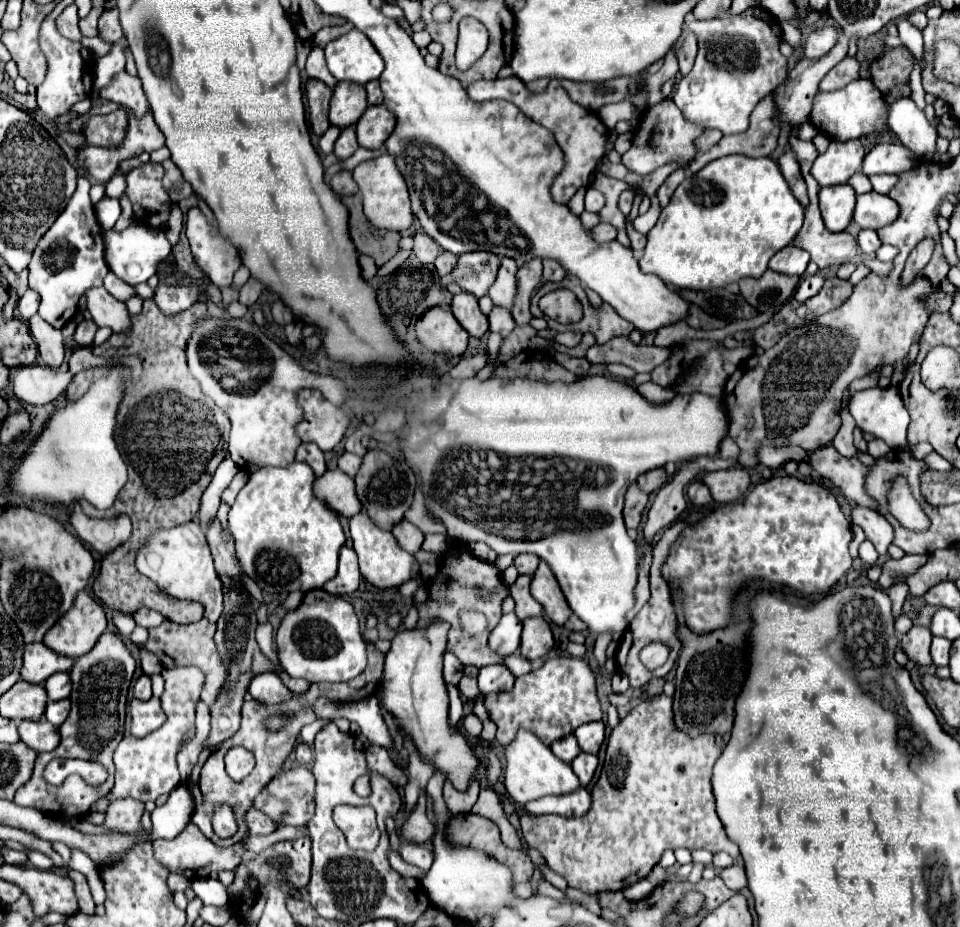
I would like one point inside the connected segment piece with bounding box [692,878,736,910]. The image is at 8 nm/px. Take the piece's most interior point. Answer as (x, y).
(715, 890)

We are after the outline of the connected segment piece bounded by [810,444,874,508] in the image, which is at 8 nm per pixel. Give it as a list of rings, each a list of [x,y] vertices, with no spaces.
[[[828,444],[810,454],[810,466],[820,476],[832,480],[850,502],[868,508],[874,506],[874,498],[868,496],[864,488],[870,468],[858,458],[846,458],[832,444]]]

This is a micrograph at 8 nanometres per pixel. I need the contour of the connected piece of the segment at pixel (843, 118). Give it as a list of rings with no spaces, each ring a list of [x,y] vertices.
[[[859,78],[842,90],[818,92],[810,122],[834,140],[854,140],[868,134],[888,132],[888,102],[882,100],[882,92],[870,80]]]

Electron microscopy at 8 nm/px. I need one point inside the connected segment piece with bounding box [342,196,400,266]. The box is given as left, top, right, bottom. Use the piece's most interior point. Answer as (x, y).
(380, 244)

